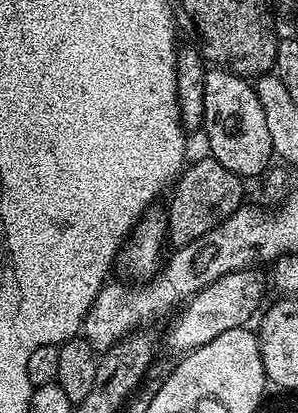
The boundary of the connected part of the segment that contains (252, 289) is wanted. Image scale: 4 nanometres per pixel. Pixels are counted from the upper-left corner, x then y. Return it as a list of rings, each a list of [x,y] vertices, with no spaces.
[[[251,268],[231,271],[231,275],[223,275],[215,283],[203,287],[193,297],[188,298],[184,305],[180,306],[173,330],[166,337],[164,334],[164,348],[183,349],[190,353],[199,347],[203,347],[203,343],[211,343],[211,339],[223,335],[223,331],[248,326],[249,320],[253,317],[253,312],[255,312],[255,317],[258,310],[262,308],[261,300],[265,297],[265,285],[267,289],[266,274],[264,277],[261,271]]]

